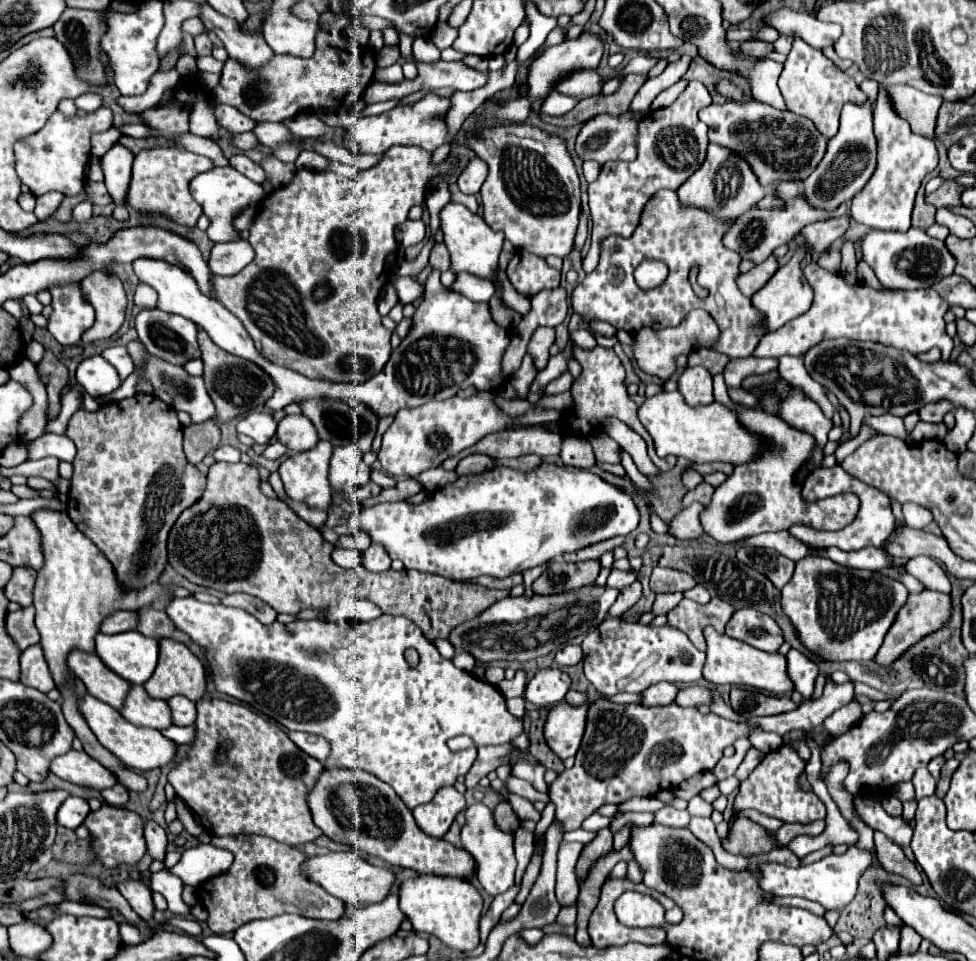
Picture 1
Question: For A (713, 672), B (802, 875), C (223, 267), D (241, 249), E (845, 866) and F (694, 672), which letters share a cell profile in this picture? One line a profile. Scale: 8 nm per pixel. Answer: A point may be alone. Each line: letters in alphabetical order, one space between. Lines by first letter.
A
B E
C D
F

